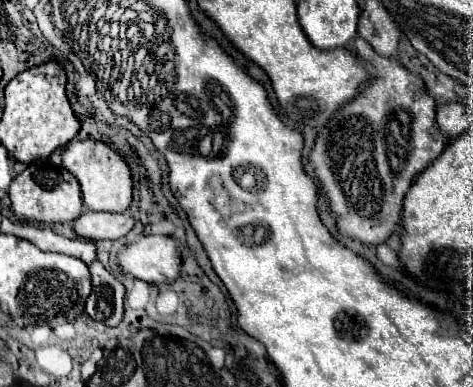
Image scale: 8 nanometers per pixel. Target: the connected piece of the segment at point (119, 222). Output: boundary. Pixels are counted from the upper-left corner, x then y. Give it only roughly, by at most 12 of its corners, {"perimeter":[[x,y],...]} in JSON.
{"perimeter":[[82,213],[74,233],[116,241],[132,229],[128,213]]}

